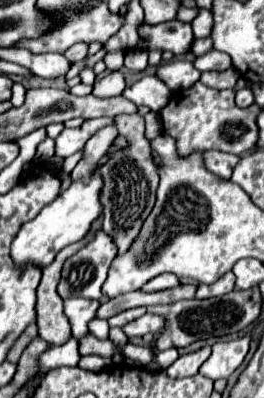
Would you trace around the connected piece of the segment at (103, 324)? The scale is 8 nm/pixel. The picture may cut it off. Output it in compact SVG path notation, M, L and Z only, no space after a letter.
M93 319L93 321L89 323L89 331L91 331L97 339L107 339L107 335L109 335L109 325L107 325L107 321L103 321L103 319Z

